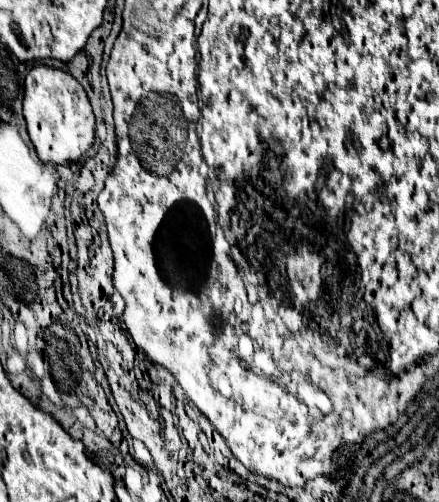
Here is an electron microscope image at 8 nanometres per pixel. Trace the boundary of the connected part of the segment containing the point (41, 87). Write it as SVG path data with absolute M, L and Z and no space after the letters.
M42 64L34 66L26 75L24 119L28 125L30 139L36 147L36 153L44 163L66 165L78 161L94 143L96 123L86 91L64 70Z

